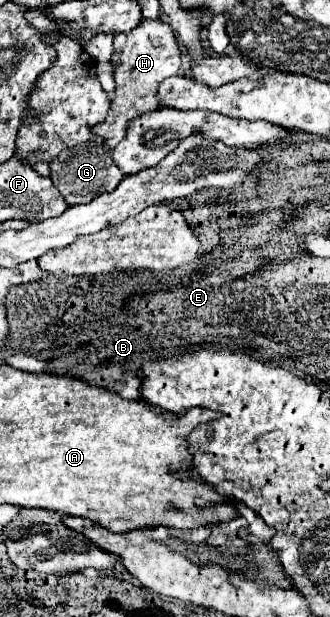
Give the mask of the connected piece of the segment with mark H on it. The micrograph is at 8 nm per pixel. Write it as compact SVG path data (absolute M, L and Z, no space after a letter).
M143 19L131 33L119 33L113 41L113 79L115 79L115 95L111 97L111 109L105 121L91 127L91 133L103 137L105 145L111 149L127 135L129 121L147 113L161 109L161 101L157 99L159 83L165 77L177 75L181 67L181 51L175 41L175 33L167 23Z

